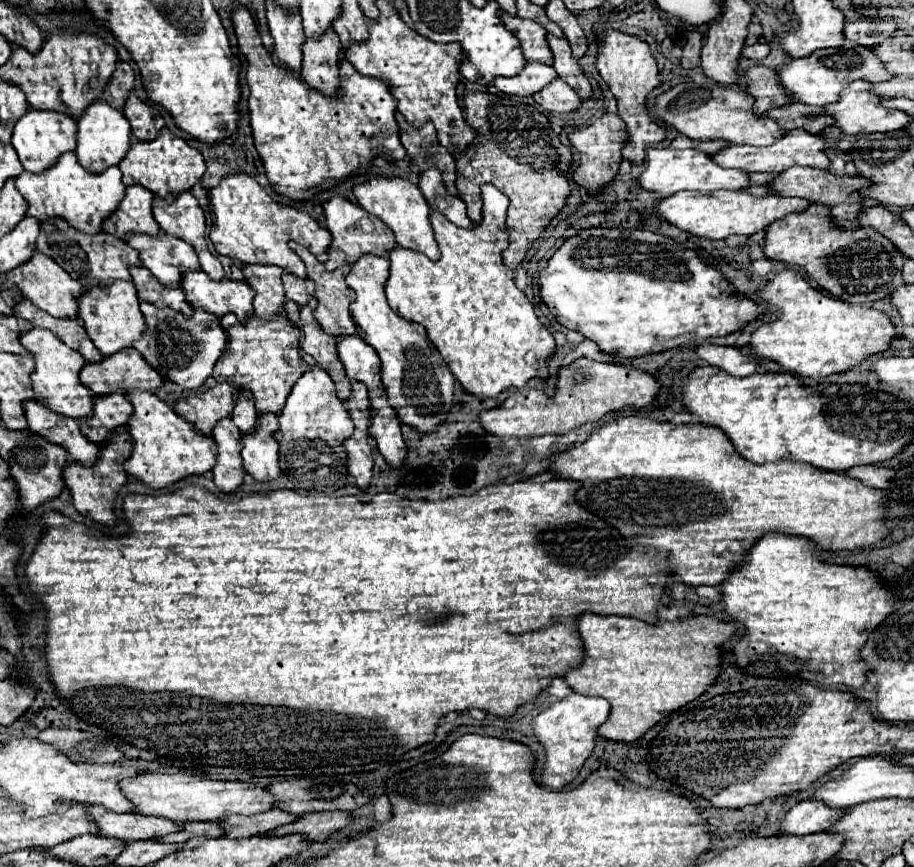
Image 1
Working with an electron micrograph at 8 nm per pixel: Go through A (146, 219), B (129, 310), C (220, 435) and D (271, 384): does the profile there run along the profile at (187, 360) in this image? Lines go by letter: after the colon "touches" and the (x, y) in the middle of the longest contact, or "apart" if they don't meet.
A: apart
B: touches (144, 323)
C: apart
D: touches (226, 345)

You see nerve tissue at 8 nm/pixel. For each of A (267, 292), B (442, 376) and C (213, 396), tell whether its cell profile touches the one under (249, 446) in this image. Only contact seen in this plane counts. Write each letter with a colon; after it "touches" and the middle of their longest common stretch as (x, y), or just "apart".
A: apart
B: apart
C: apart

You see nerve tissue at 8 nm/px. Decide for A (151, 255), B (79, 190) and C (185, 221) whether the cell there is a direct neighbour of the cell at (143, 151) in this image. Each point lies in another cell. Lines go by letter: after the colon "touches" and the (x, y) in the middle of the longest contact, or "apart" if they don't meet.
A: apart
B: touches (121, 174)
C: touches (172, 198)

